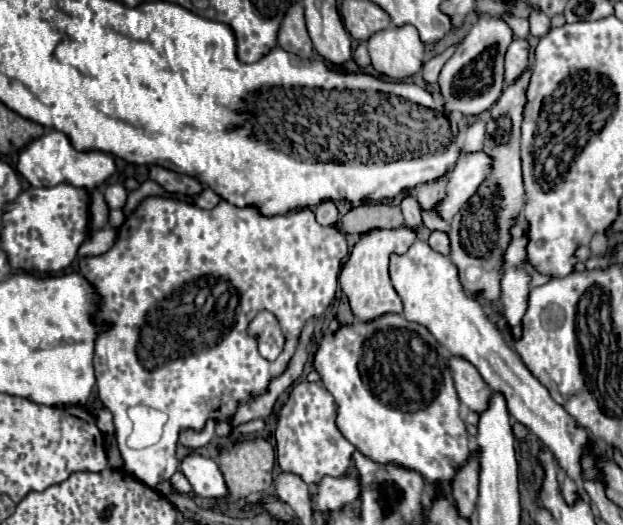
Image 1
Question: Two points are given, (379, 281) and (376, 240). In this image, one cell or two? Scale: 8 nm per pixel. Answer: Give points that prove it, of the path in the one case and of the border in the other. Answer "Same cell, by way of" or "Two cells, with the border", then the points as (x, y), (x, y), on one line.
Same cell, by way of (376, 280)

